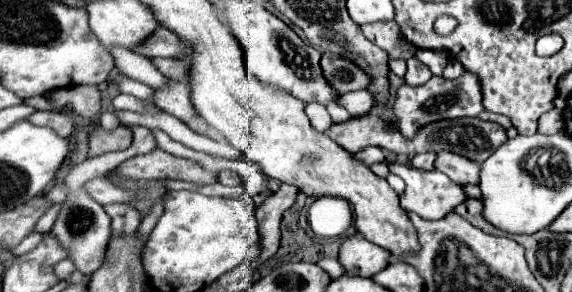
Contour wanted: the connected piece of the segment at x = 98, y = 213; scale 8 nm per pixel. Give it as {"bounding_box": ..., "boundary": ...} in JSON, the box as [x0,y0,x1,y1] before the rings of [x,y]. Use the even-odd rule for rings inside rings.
{"bounding_box":[50,126,156,274],"boundary":[[[131,126],[132,132],[134,132],[134,142],[130,148],[122,150],[122,152],[106,152],[102,156],[96,156],[96,158],[90,158],[86,162],[82,162],[80,166],[76,166],[68,176],[66,176],[66,186],[68,186],[68,198],[66,198],[66,204],[64,208],[60,210],[52,230],[50,230],[50,236],[54,236],[68,252],[68,260],[74,262],[74,266],[82,272],[82,274],[92,274],[100,268],[102,260],[104,260],[104,254],[106,254],[106,248],[108,248],[108,242],[110,242],[110,236],[112,236],[112,222],[108,218],[108,214],[104,212],[104,208],[94,202],[84,190],[82,190],[82,184],[88,182],[90,178],[94,176],[102,176],[104,172],[112,172],[114,168],[118,168],[124,160],[136,156],[136,154],[146,154],[150,152],[156,142],[154,142],[154,136],[148,128],[142,128],[142,126]]]}

